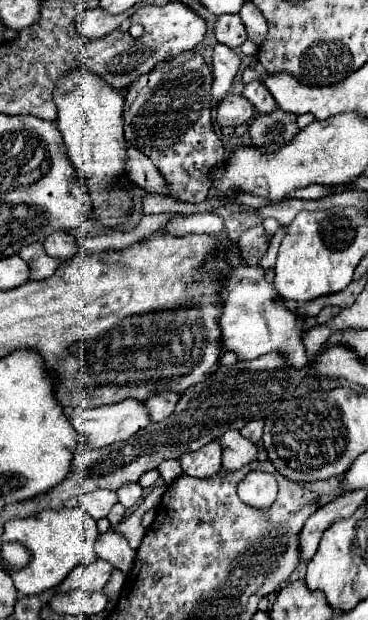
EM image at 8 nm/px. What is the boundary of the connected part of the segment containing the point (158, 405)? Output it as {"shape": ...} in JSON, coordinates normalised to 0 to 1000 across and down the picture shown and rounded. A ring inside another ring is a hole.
{"shape":[[[443,631],[438,637],[416,637],[416,644],[399,644],[394,653],[399,653],[405,666],[410,666],[410,676],[416,676],[416,679],[443,679],[443,676],[454,676],[454,673],[470,666],[486,640],[492,640],[492,637],[476,634],[476,631]]]}

